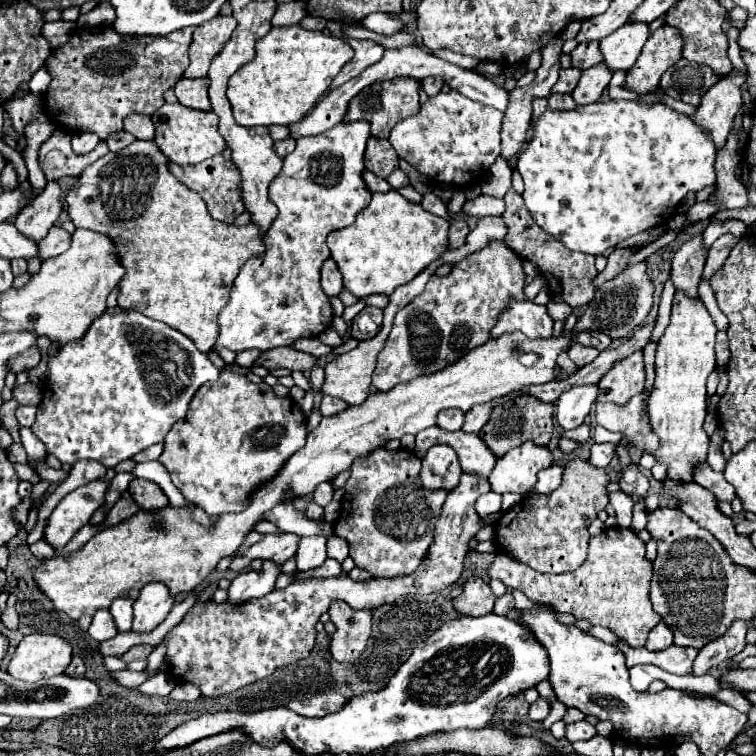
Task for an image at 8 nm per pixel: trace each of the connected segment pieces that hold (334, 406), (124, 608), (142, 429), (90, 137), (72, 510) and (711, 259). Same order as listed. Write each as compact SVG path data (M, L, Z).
M323 397L321 405L323 405L323 415L335 415L335 413L339 413L339 411L349 407L345 401L339 401L335 397Z
M117 597L111 603L111 609L109 611L111 611L111 615L113 615L119 631L131 631L131 621L133 621L131 605L133 605L133 601L131 599L125 599L125 597Z
M113 307L113 309L107 309L103 315L99 315L87 329L85 337L79 339L79 341L69 341L55 357L49 359L47 363L47 375L43 379L43 401L37 409L37 417L35 417L35 423L33 423L33 433L43 441L47 453L53 453L61 463L69 463L73 465L75 461L81 461L81 459L97 459L101 461L105 467L115 467L119 461L125 461L125 459L131 459L135 453L147 449L149 445L157 443L157 441L163 441L167 431L171 429L171 425L175 421L179 421L181 417L185 417L187 413L187 407L189 407L189 401L191 397L195 395L195 391L207 383L207 381L215 381L219 377L219 369L209 361L209 357L205 353L201 353L195 343L185 337L183 333L171 329L169 325L161 323L161 321L155 321L151 317L145 317L143 313L135 311L135 309L121 309L121 307Z
M77 133L73 135L73 141L71 141L75 153L89 153L97 143L99 143L99 137L95 133Z
M95 479L87 485L71 491L61 499L61 503L55 507L55 511L49 517L49 523L45 527L45 541L55 547L55 551L61 551L65 543L83 527L89 523L95 509L99 509L105 501L105 493L109 489L107 479Z
M725 233L723 237L719 237L719 239L711 245L711 249L709 249L709 253L707 253L703 277L701 277L703 281L709 281L709 279L723 267L725 259L729 257L729 253L731 253L731 249L737 245L737 241L739 241L739 237L731 237L731 233Z

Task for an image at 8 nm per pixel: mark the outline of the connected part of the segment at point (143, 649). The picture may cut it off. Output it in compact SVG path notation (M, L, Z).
M147 644L136 645L121 655L119 659L127 663L137 659L146 659L154 648L155 647Z

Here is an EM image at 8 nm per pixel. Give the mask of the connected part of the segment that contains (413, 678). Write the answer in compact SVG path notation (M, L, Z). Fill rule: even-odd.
M495 613L483 615L483 617L455 617L445 621L427 641L423 641L409 659L397 669L397 673L389 679L389 683L375 693L361 693L343 705L339 713L331 713L327 717L319 719L307 719L301 717L289 709L263 709L255 713L239 713L239 711L219 711L219 713L203 713L201 717L187 721L173 729L169 735L165 735L157 745L155 751L163 753L165 749L173 747L185 747L193 741L199 741L203 737L211 737L217 733L223 733L227 729L241 727L253 741L261 745L277 745L279 741L291 743L295 749L299 749L303 755L319 755L319 753L369 753L369 751L381 751L389 745L397 745L399 741L413 741L415 737L425 737L427 733L439 733L439 731L451 731L451 729L481 729L491 723L497 703L505 699L507 695L521 693L523 689L535 687L541 679L547 679L549 675L549 657L543 645L519 623L499 617Z

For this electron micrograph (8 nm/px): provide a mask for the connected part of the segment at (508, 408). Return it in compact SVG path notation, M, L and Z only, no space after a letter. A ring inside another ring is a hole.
M523 395L517 397L513 401L507 401L505 405L499 405L493 409L491 419L487 421L487 425L479 431L481 439L487 443L487 447L497 455L505 455L509 449L525 443L525 441L533 441L537 445L547 445L551 439L551 431L553 431L553 411L549 409L547 403L541 403L535 397Z

